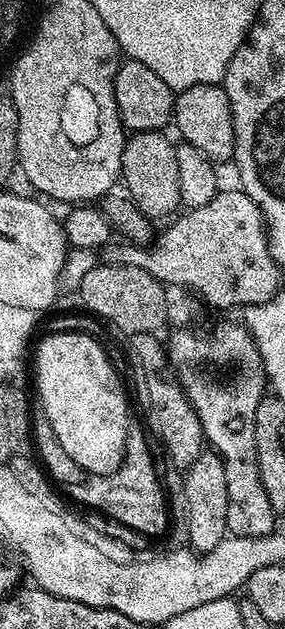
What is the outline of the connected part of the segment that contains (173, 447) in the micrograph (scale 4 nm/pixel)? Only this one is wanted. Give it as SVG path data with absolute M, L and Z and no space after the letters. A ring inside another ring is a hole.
M147 332L134 334L130 337L132 352L136 355L136 364L144 375L144 392L148 395L148 420L147 427L151 435L160 439L166 455L172 459L172 464L179 470L187 470L198 462L198 454L206 450L206 441L202 422L198 422L198 414L194 406L186 398L182 386L178 382L176 373L172 370L172 363L168 360L168 350L159 335ZM156 435L156 436L155 436Z

